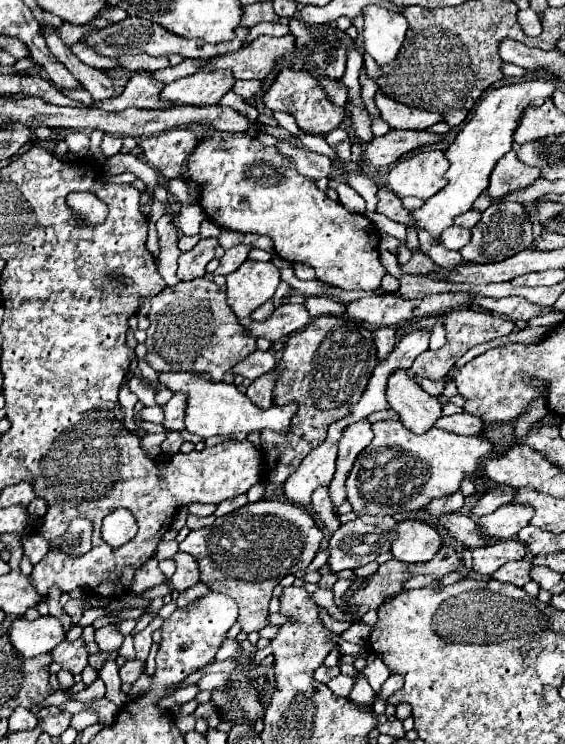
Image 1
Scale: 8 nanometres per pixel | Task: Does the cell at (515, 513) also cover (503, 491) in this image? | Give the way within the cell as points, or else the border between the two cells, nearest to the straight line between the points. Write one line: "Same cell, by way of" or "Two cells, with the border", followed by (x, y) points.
Two cells, with the border (477, 522), (481, 516), (490, 514), (497, 510), (497, 508), (506, 506), (514, 501)

